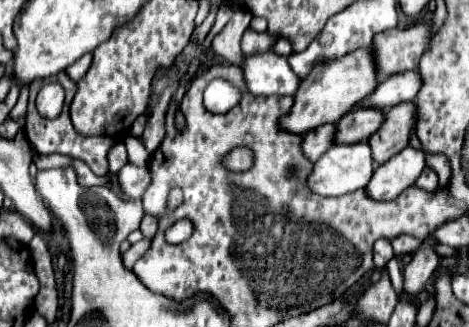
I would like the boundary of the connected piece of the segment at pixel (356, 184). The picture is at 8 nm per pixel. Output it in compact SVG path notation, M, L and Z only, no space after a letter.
M356 143L356 145L336 145L330 151L326 151L326 155L322 155L322 159L318 159L312 167L310 173L310 189L316 195L322 197L338 197L338 195L346 195L352 193L356 189L362 189L368 185L372 173L376 169L376 163L372 161L370 155L370 147L366 143Z

